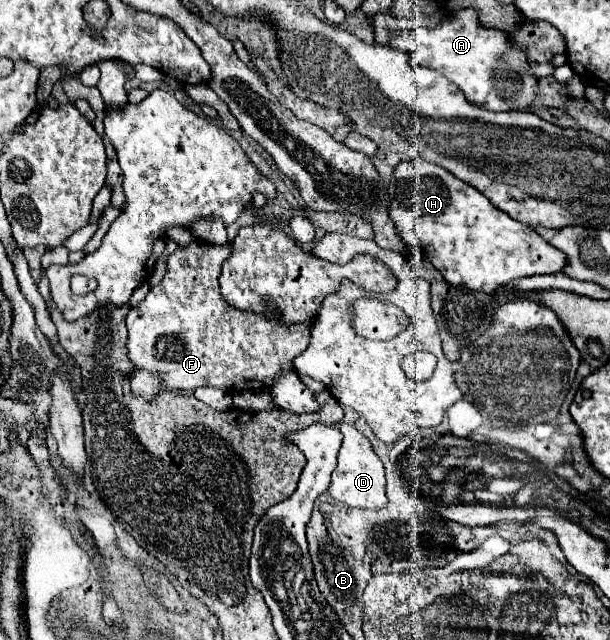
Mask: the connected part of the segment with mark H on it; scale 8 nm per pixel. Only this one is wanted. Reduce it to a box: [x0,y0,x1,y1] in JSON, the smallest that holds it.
[389,159,567,293]

